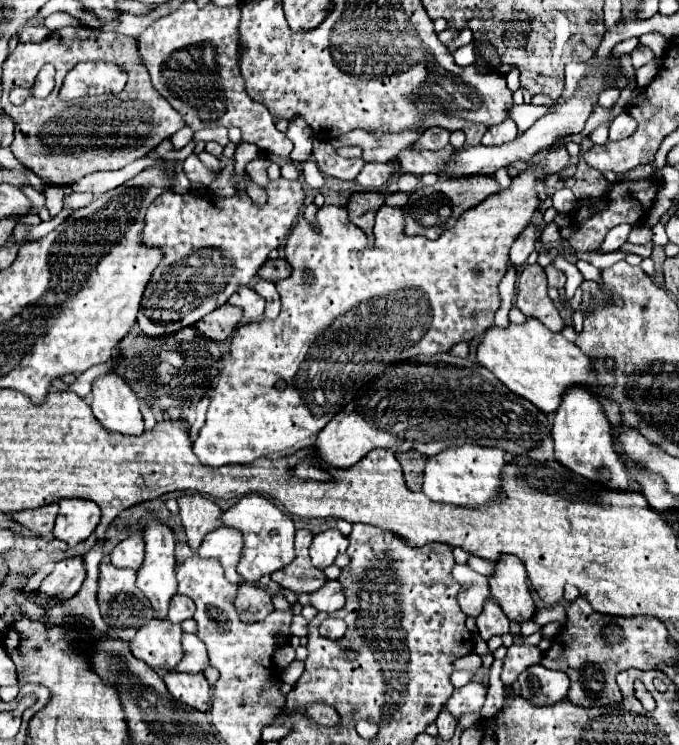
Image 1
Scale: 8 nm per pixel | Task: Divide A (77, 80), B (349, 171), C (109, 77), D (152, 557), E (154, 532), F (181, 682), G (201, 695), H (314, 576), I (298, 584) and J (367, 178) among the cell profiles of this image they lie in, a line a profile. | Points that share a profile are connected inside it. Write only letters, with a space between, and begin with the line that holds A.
A C
B
D E
F G
H I
J

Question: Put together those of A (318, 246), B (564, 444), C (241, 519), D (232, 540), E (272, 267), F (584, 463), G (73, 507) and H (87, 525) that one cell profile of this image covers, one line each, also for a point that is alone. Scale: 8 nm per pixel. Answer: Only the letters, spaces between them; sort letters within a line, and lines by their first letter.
A
B F
C
D
E
G H

